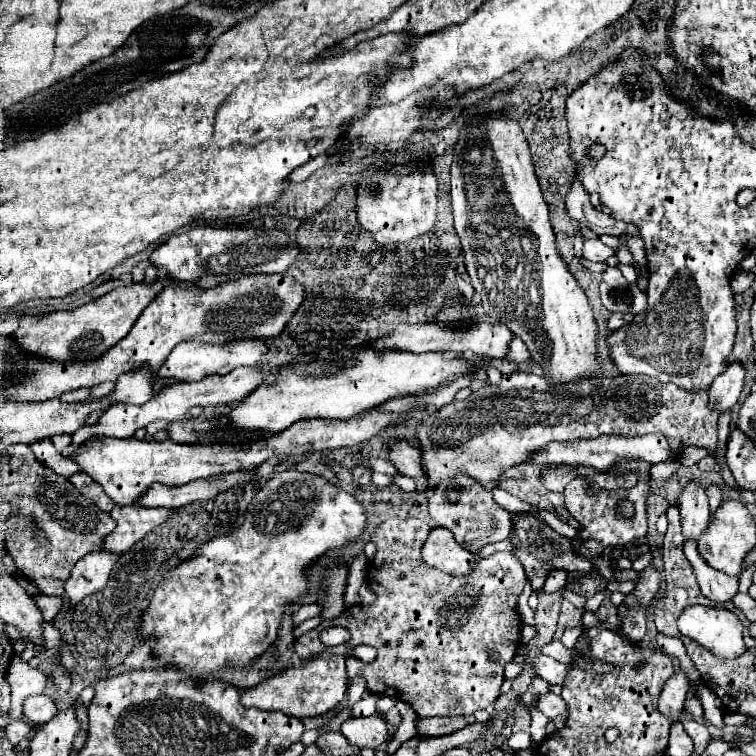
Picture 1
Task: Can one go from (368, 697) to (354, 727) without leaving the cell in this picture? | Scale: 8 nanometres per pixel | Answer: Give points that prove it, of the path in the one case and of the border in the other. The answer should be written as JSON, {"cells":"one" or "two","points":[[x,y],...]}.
{"cells":"two","points":[[352,717],[360,718],[376,715],[378,699],[380,699],[380,697]]}

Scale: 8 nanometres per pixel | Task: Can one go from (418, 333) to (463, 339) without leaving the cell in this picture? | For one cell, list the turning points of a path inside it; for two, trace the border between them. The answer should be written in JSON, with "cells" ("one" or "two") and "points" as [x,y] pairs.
{"cells":"one","points":[[441,336]]}

